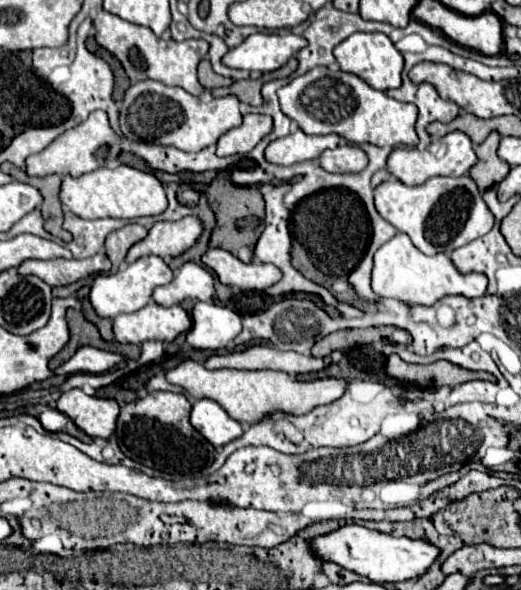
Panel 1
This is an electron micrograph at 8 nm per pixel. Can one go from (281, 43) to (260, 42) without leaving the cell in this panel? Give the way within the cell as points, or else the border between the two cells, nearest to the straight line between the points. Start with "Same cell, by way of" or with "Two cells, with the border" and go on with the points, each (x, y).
Same cell, by way of (266, 52)

